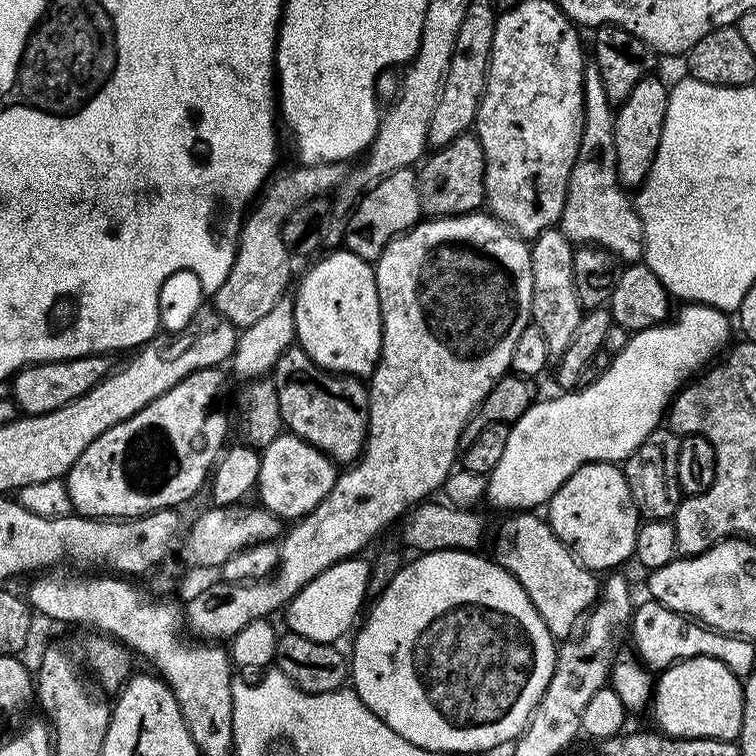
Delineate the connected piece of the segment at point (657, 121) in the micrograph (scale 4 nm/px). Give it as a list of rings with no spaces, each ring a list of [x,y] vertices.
[[[647,74],[637,82],[634,90],[630,91],[630,96],[623,104],[615,109],[614,150],[616,151],[616,165],[621,181],[629,189],[636,190],[643,186],[654,166],[654,158],[658,154],[658,146],[662,138],[662,126],[666,122],[669,91],[657,75]]]

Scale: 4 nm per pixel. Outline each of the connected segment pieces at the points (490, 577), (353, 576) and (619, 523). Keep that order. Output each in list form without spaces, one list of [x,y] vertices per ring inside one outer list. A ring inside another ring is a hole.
[[[449,550],[447,552],[425,552],[417,555],[416,561],[405,563],[399,574],[379,597],[374,600],[373,608],[367,609],[358,631],[356,641],[350,651],[350,684],[358,694],[358,698],[371,710],[394,734],[406,738],[406,742],[414,742],[414,746],[422,746],[433,754],[440,752],[488,752],[499,744],[511,745],[527,727],[532,711],[538,706],[539,700],[546,690],[554,672],[557,641],[546,630],[546,622],[542,622],[542,614],[534,610],[534,602],[522,590],[522,586],[495,559],[476,556],[475,551],[462,552]]]
[[[364,558],[339,560],[337,564],[322,570],[313,580],[306,582],[306,586],[302,586],[302,590],[298,590],[296,597],[286,605],[287,631],[302,634],[302,638],[314,638],[314,642],[323,644],[336,644],[348,631],[351,633],[365,607],[367,597],[370,564],[369,561],[360,559]]]
[[[589,462],[574,470],[548,501],[546,511],[552,532],[593,573],[619,569],[622,566],[619,564],[633,559],[642,513],[636,507],[623,471],[615,463]]]

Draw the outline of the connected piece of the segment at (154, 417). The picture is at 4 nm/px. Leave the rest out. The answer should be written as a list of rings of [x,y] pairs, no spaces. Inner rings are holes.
[[[223,367],[203,368],[178,382],[166,394],[154,398],[150,406],[138,410],[126,422],[110,426],[106,434],[94,438],[74,462],[66,477],[69,500],[79,515],[89,518],[131,518],[157,512],[163,508],[175,509],[184,504],[200,487],[205,487],[210,473],[225,447],[224,416],[216,409],[216,395],[224,384]]]

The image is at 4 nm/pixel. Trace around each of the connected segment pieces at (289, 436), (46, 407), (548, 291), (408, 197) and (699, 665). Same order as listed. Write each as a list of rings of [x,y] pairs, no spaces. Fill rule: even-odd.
[[[283,432],[274,442],[270,442],[270,446],[263,453],[256,494],[260,496],[259,503],[261,507],[280,517],[281,521],[295,522],[301,516],[306,516],[309,512],[313,512],[324,501],[326,494],[330,494],[337,475],[337,465],[332,463],[329,456],[322,454],[322,450],[310,446],[310,442],[306,442],[292,433]]]
[[[103,353],[90,356],[79,356],[73,360],[48,360],[44,364],[29,364],[11,377],[11,399],[16,401],[17,409],[30,416],[41,416],[64,408],[74,398],[82,398],[98,382],[108,375],[112,365]]]
[[[559,227],[547,228],[541,236],[535,237],[530,244],[530,270],[534,280],[532,290],[531,323],[546,338],[548,355],[559,358],[570,346],[570,338],[574,338],[574,330],[578,330],[578,322],[582,309],[578,302],[578,294],[574,286],[574,245],[561,232]]]
[[[411,167],[400,168],[396,172],[390,173],[384,180],[379,180],[377,184],[373,184],[371,188],[363,193],[364,196],[356,206],[352,217],[348,220],[348,226],[344,230],[344,244],[343,247],[347,251],[358,254],[358,258],[369,262],[375,262],[380,257],[382,250],[387,244],[395,238],[401,236],[404,232],[415,228],[417,224],[421,223],[422,215],[425,211],[424,199],[420,196],[420,178]]]
[[[695,656],[689,660],[678,660],[663,669],[655,681],[654,695],[650,701],[650,712],[656,715],[655,727],[666,736],[735,740],[738,730],[742,730],[743,689],[741,677],[735,676],[725,664],[714,658]]]

